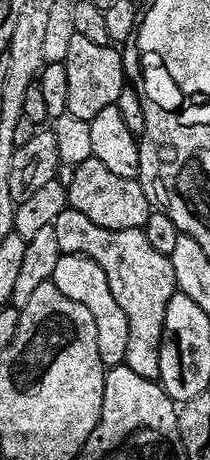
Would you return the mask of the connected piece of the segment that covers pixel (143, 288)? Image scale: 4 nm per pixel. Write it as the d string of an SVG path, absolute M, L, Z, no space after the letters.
M68 206L61 211L59 218L55 218L53 229L55 242L59 242L62 254L74 252L103 266L107 286L111 286L115 302L119 302L119 306L123 306L123 314L127 314L127 354L124 364L143 378L157 380L163 318L167 318L167 302L171 302L173 293L177 291L175 270L168 256L159 254L159 250L147 242L144 230L107 230L103 226L95 226L87 214L79 214L79 210Z

